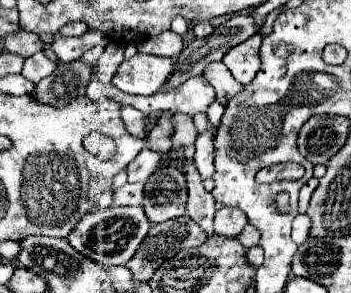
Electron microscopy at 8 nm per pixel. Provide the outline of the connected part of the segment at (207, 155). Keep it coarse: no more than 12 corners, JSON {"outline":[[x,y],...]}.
{"outline":[[214,134],[196,140],[194,164],[202,178],[214,172]]}

